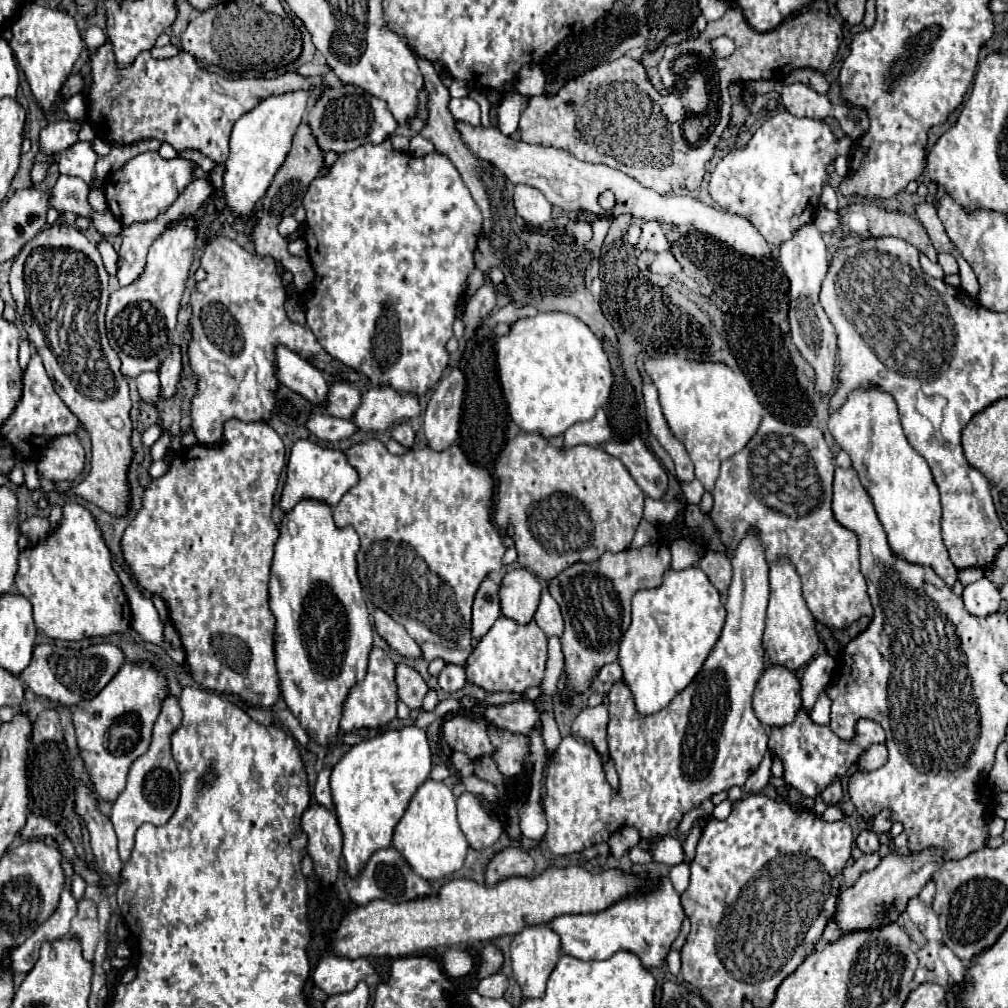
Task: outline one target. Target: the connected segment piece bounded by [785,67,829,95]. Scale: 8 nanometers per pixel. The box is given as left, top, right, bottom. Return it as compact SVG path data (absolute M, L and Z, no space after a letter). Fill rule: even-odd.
M795 69L787 79L785 79L785 83L787 85L791 85L791 83L803 83L803 85L807 85L807 87L811 87L811 89L815 89L817 93L827 93L827 89L829 89L829 83L825 81L825 77L819 73L819 71L815 71L815 69Z

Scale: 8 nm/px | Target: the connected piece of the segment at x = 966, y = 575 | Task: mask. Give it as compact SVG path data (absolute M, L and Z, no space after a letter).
M973 567L973 569L961 569L958 571L958 580L963 583L963 587L967 587L969 583L975 583L977 579L981 579L984 576L983 569L977 569L977 567Z

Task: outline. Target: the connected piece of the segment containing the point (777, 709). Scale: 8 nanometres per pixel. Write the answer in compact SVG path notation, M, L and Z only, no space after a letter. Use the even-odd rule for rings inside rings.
M771 665L757 681L753 709L765 727L789 725L801 707L801 683L793 671Z

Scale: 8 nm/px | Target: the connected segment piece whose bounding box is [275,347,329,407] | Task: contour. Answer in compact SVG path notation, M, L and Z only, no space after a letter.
M277 347L277 377L291 391L303 395L311 405L325 407L329 395L329 383L323 373L309 361L301 359L287 347Z

